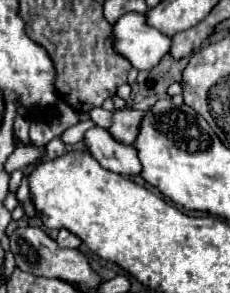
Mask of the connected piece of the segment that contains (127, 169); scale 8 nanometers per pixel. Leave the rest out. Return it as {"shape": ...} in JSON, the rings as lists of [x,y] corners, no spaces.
{"shape":[[[93,126],[85,134],[85,142],[93,158],[105,168],[115,174],[125,176],[137,176],[141,174],[141,164],[137,158],[135,144],[121,144],[113,140],[109,130]]]}

